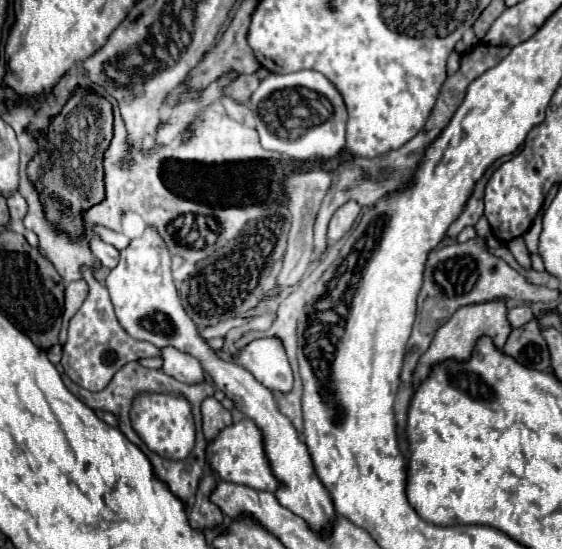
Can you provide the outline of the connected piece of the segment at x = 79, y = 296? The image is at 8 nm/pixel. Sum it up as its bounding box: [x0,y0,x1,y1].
[60,279,88,343]

